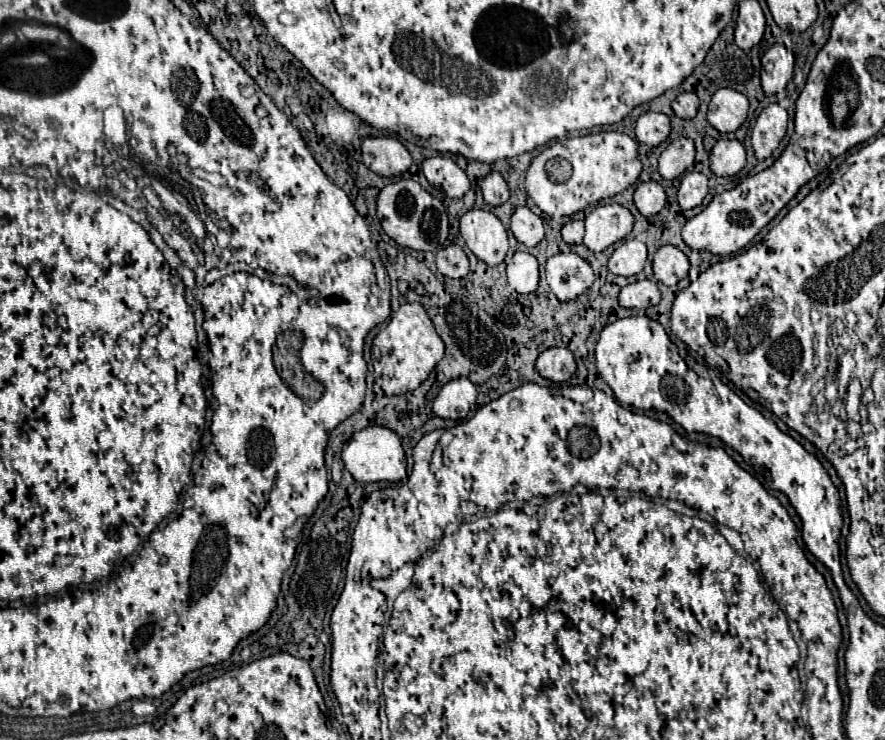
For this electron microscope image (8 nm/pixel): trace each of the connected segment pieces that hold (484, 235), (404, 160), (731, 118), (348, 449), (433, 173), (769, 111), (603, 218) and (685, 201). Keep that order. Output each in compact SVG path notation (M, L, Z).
M473 208L459 218L459 232L467 248L489 266L501 264L507 250L507 230L501 220L483 208Z
M371 136L363 140L363 162L379 176L395 176L411 166L411 154L395 136Z
M719 88L709 102L707 120L721 134L729 134L735 132L745 122L747 108L749 108L749 100L745 94L733 88Z
M367 426L355 432L343 446L343 464L357 482L403 482L407 478L407 462L401 440L385 426Z
M437 154L423 162L423 174L429 184L439 186L449 198L463 198L471 188L471 180L449 156Z
M769 104L757 116L757 122L753 126L751 144L759 160L769 158L777 150L781 138L787 132L787 118L789 118L787 110L783 110L779 104Z
M599 204L585 218L585 246L601 252L623 240L633 228L633 214L621 204Z
M687 172L679 184L679 190L677 190L677 200L679 200L679 206L683 210L689 210L689 208L695 208L703 202L703 198L707 196L709 192L709 186L707 186L707 176L701 174L701 172Z

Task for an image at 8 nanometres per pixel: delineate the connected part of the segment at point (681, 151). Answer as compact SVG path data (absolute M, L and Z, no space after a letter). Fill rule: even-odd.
M677 138L661 152L659 174L665 180L673 180L693 168L693 158L695 158L693 140L691 138Z

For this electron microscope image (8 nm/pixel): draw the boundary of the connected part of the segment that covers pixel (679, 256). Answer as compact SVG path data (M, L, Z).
M661 246L653 256L653 272L665 286L675 286L689 272L689 258L677 246Z

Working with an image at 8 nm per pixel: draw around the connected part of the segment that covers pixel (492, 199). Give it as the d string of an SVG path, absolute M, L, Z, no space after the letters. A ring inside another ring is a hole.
M489 172L481 180L481 192L489 206L501 206L509 198L509 186L501 172Z

